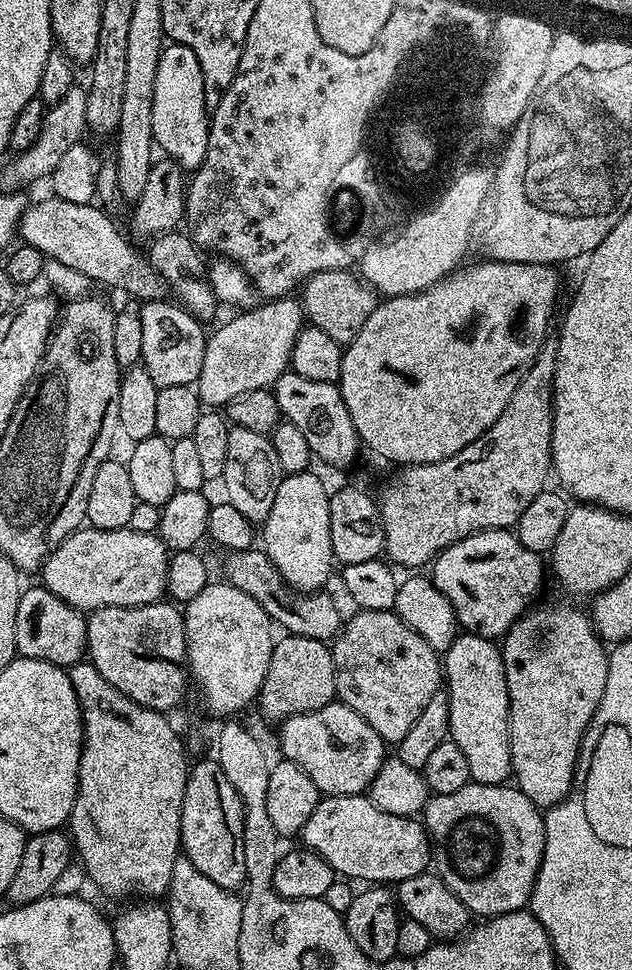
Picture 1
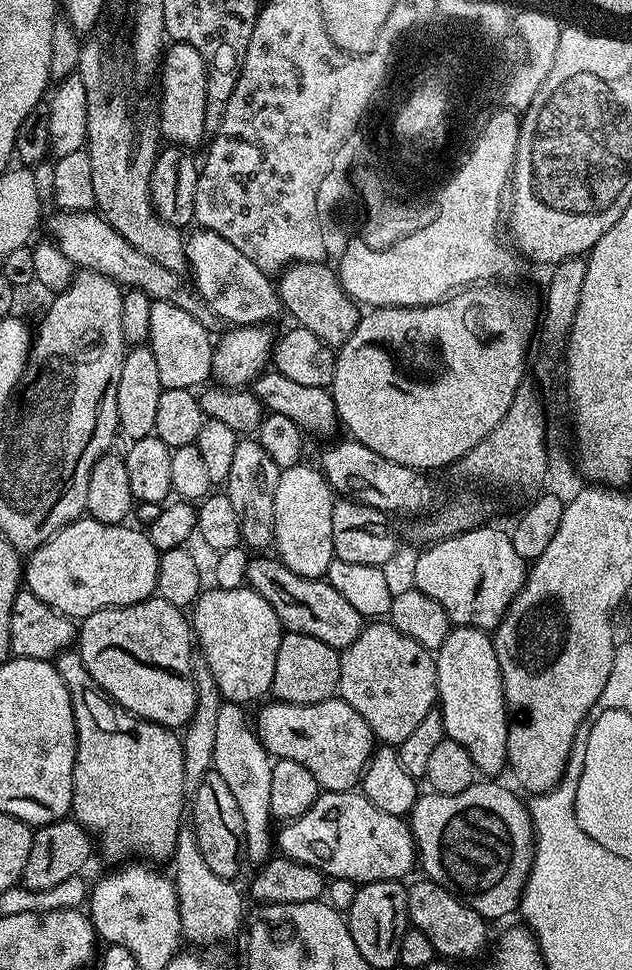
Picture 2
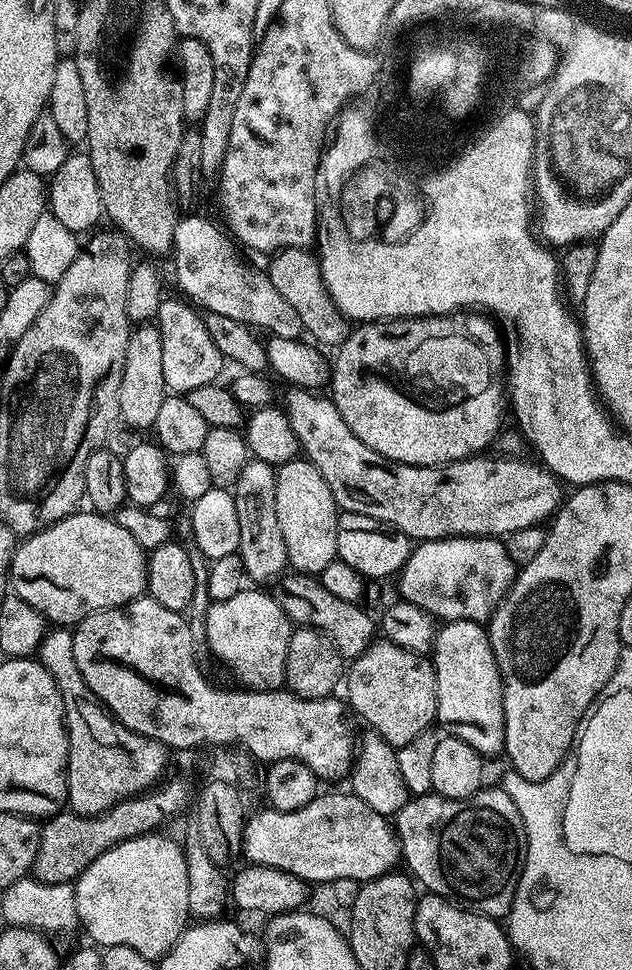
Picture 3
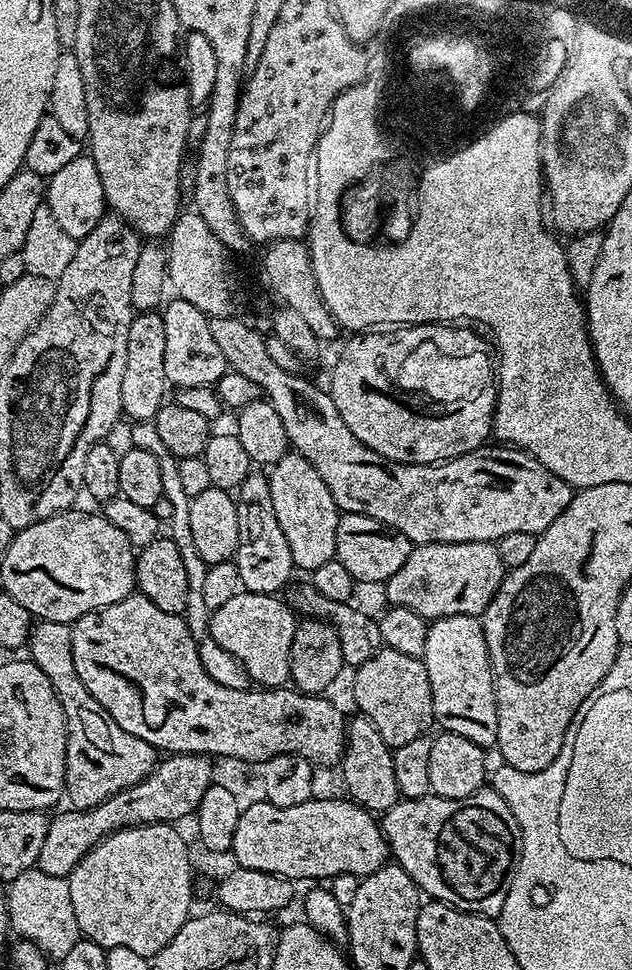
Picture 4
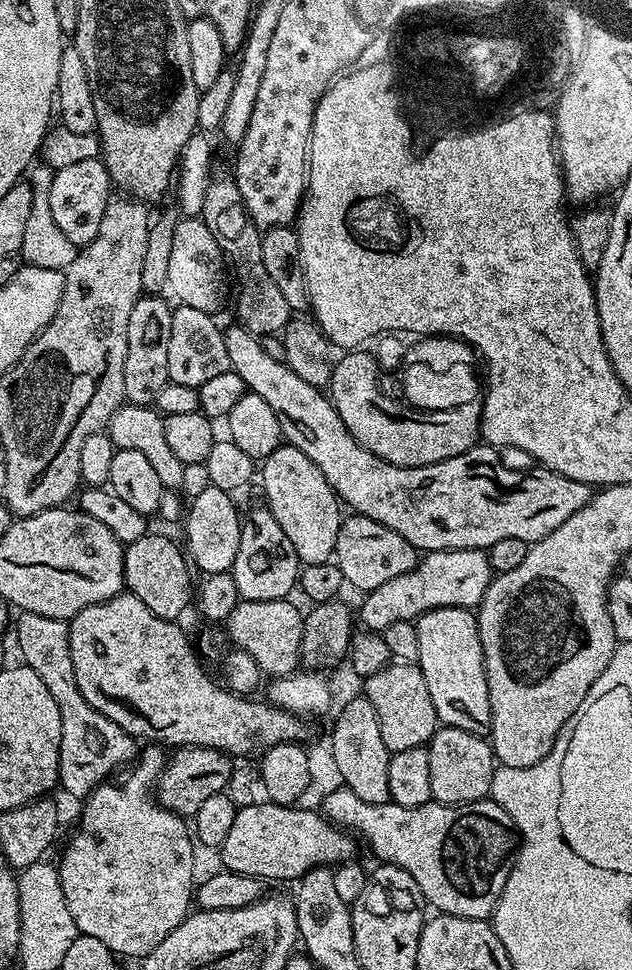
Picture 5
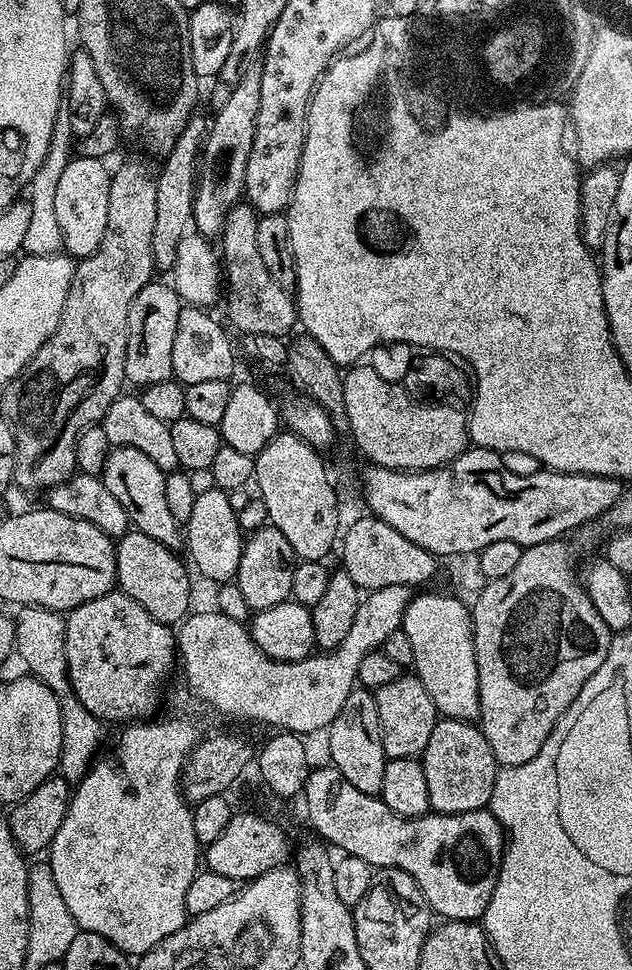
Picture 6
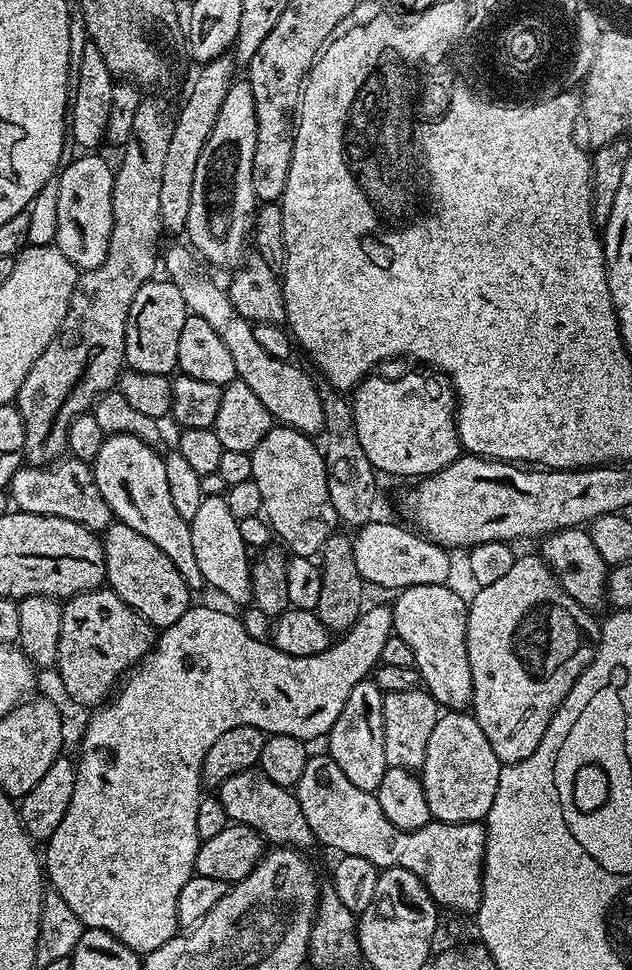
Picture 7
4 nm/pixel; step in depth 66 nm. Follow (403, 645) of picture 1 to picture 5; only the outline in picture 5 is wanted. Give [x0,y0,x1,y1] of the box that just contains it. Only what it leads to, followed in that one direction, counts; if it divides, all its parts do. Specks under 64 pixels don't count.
[362,662,438,754]

